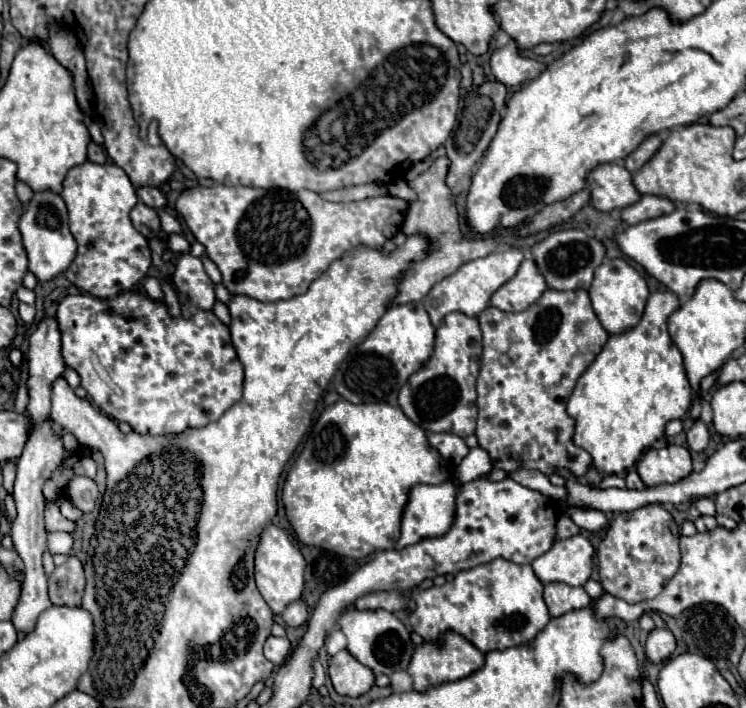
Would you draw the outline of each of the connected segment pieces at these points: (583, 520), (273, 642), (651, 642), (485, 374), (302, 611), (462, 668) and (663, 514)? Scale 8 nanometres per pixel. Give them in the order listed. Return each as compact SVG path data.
M567 508L565 514L571 516L571 520L589 532L599 532L601 528L607 526L607 516L599 510L583 510L583 508Z
M269 636L265 642L265 658L271 660L273 664L283 664L285 658L291 652L291 642L287 638L277 638Z
M655 628L649 632L647 644L645 644L645 656L649 662L665 662L677 646L675 636L667 628Z
M545 290L543 296L523 312L503 312L499 308L485 308L479 314L479 326L483 332L483 360L477 376L477 430L479 448L483 448L493 468L507 474L515 470L537 470L545 476L555 470L569 470L573 476L583 476L591 466L591 456L573 446L573 420L565 412L565 404L579 380L589 368L601 348L607 344L609 334L601 326L591 308L589 294L585 290Z
M295 600L293 604L289 604L289 606L285 608L285 612L281 614L281 618L283 618L285 624L291 626L291 628L303 626L303 624L307 622L307 618L309 618L309 608L307 608L307 604L305 604L303 600Z
M445 632L445 636L441 636L441 644L423 642L415 646L407 672L413 676L413 688L423 692L425 688L435 684L461 680L475 672L477 668L481 668L481 664L485 664L483 652L477 652L477 648L473 648L473 644L469 644L469 640L465 640L463 636L457 636L457 632Z
M661 504L617 514L599 544L599 576L605 592L627 602L655 598L679 568L679 526Z

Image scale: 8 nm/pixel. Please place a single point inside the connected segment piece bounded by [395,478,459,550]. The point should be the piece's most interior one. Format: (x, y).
(429, 512)

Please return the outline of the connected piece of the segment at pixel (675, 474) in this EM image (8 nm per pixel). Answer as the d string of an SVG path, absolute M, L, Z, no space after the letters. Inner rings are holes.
M669 444L665 448L651 448L637 462L637 472L645 486L673 484L691 472L691 456L683 446Z

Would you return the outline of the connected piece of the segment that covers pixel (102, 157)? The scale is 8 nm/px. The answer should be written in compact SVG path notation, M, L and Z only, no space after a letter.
M91 142L89 144L89 160L95 162L95 164L105 164L107 162L107 154L105 154L105 150L99 144Z

